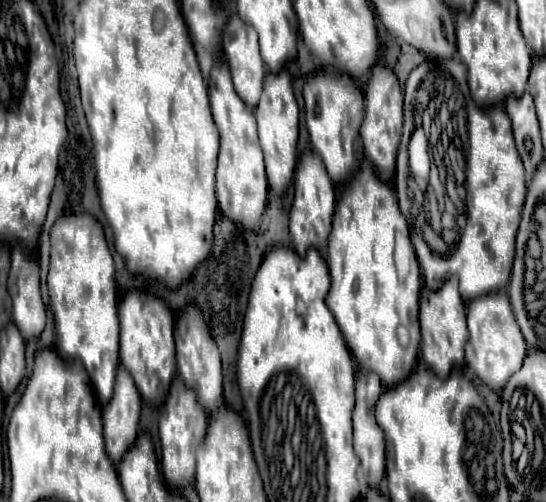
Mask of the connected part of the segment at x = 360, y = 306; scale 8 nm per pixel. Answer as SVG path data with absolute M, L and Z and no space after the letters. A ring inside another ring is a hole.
M363 164L349 180L349 188L343 190L333 214L333 230L327 244L331 274L327 308L333 312L359 368L379 374L387 388L411 374L421 340L417 322L421 282L403 282L395 264L397 216L401 216L401 212L393 186L379 182L379 174L371 170L371 164ZM399 326L407 326L411 334L409 348L403 348L397 340Z

